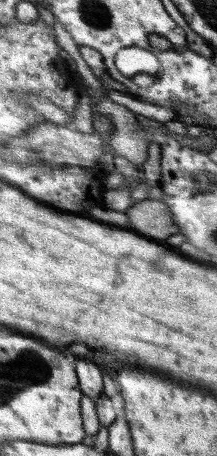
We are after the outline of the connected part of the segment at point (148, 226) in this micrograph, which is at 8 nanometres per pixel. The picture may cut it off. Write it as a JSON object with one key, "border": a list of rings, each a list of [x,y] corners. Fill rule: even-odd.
{"border":[[[144,199],[125,210],[130,226],[142,234],[154,238],[168,238],[178,234],[178,225],[172,219],[166,203],[161,200]]]}

